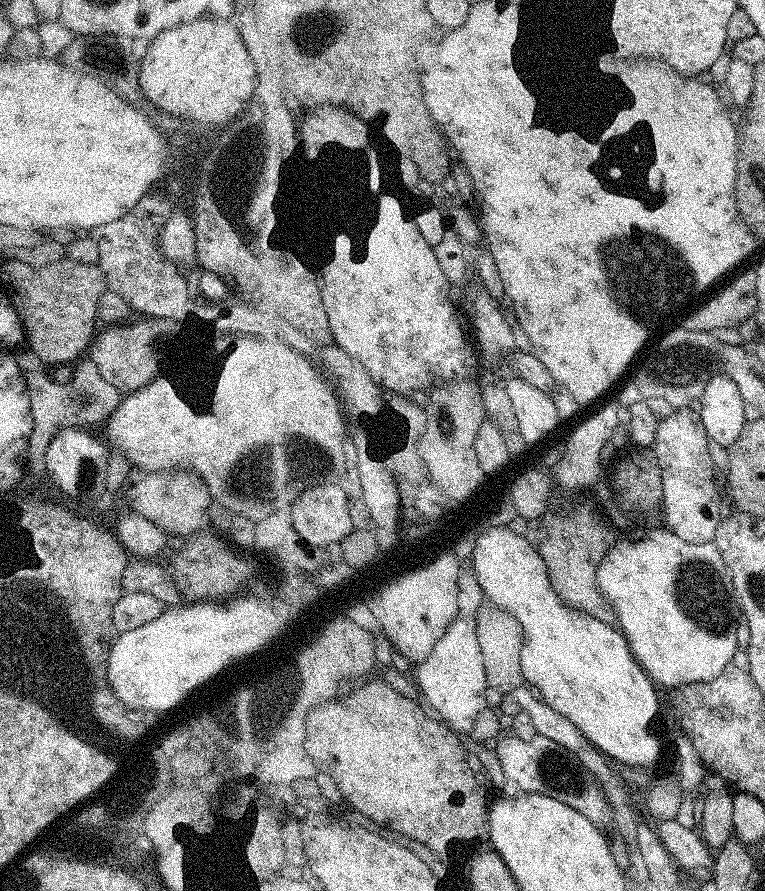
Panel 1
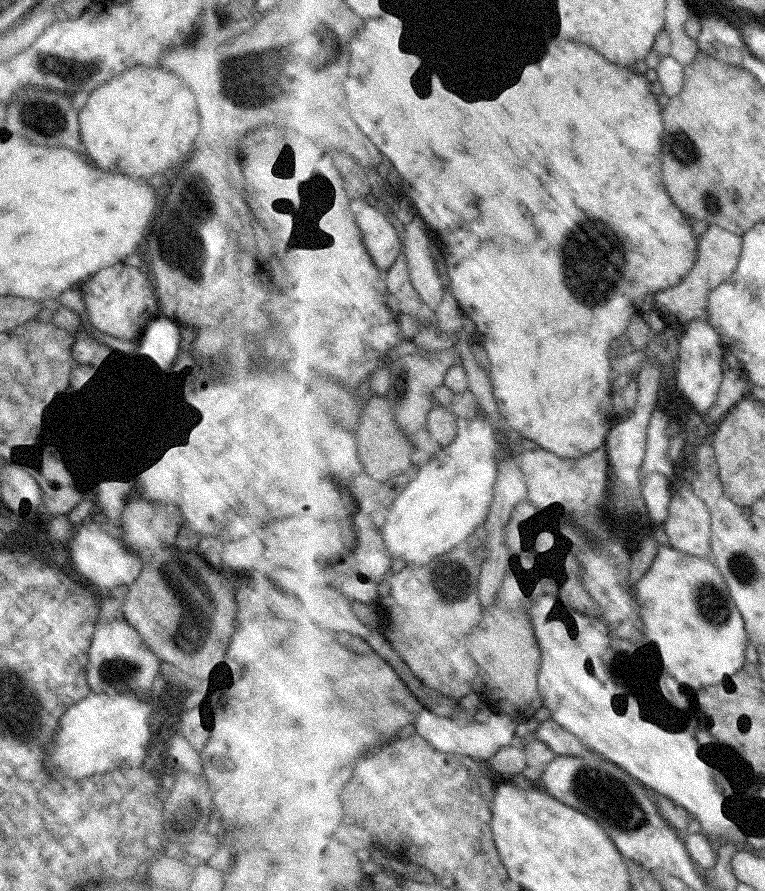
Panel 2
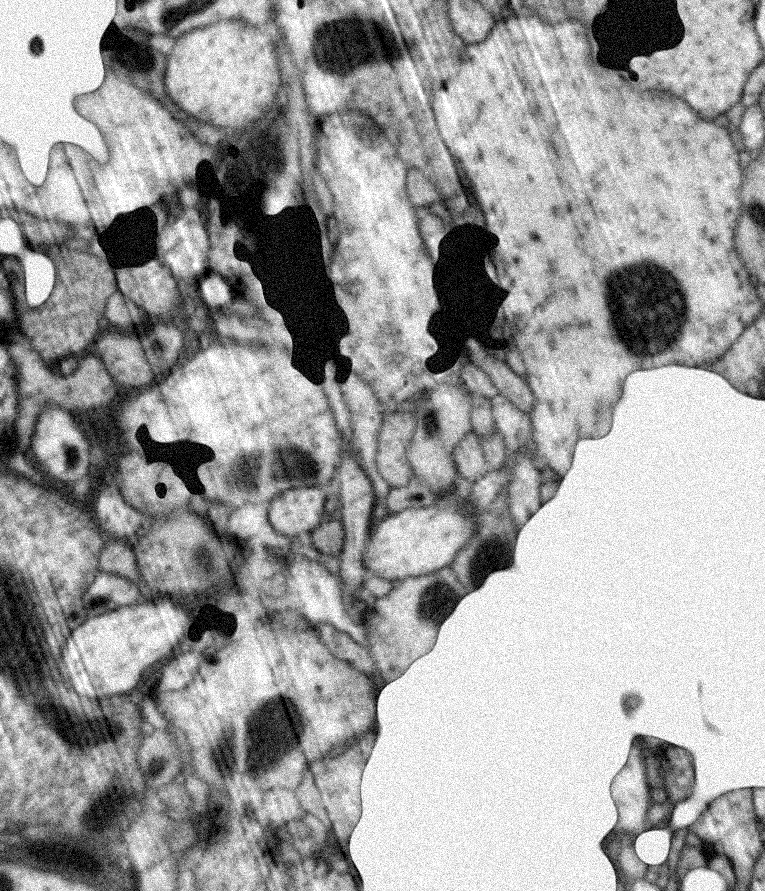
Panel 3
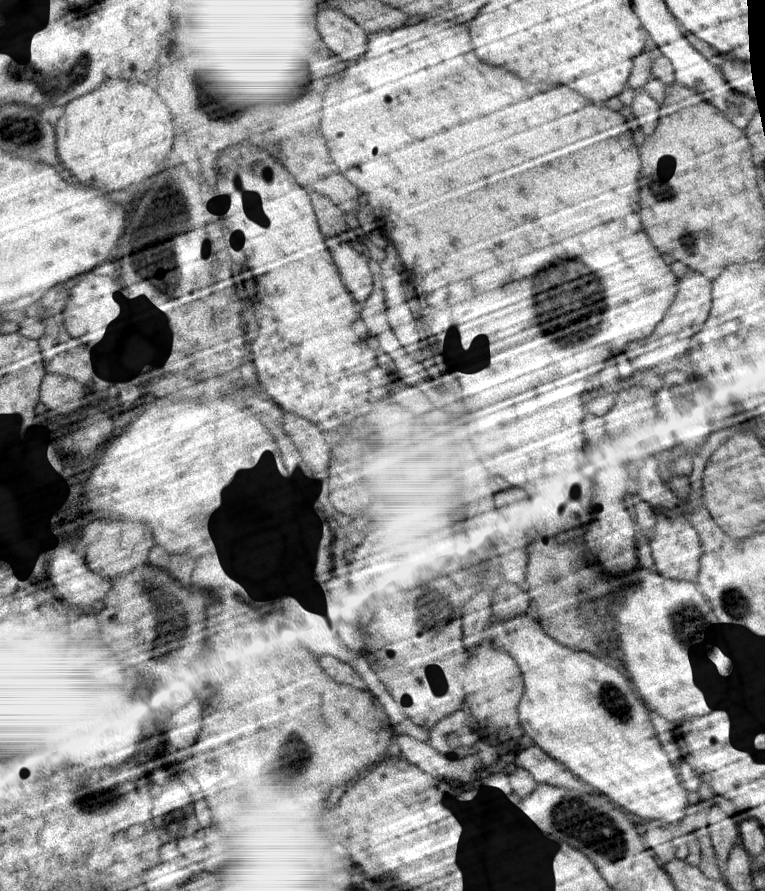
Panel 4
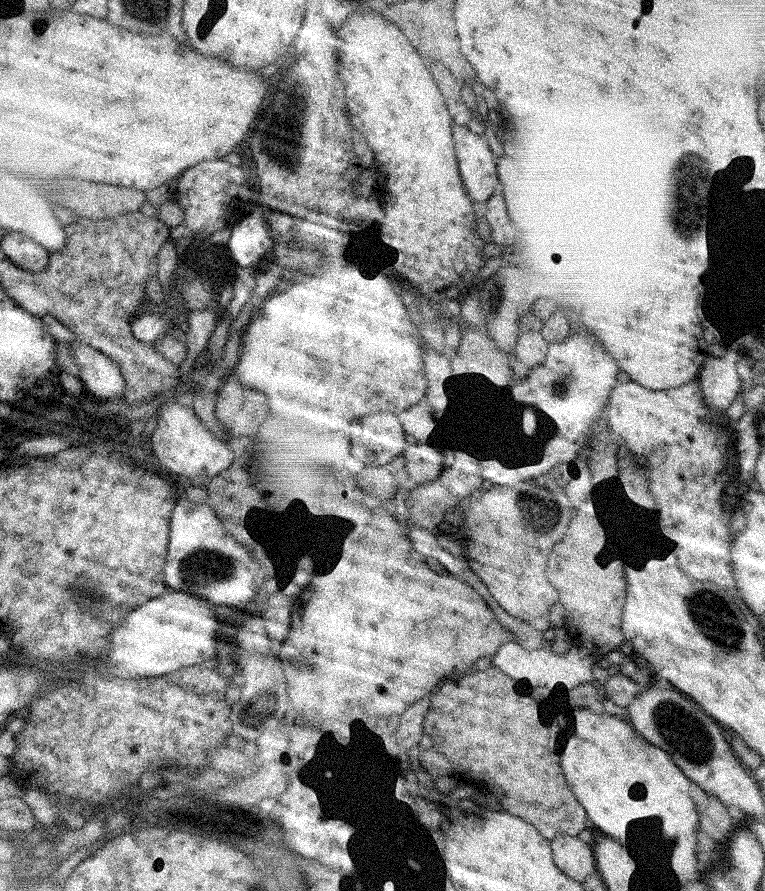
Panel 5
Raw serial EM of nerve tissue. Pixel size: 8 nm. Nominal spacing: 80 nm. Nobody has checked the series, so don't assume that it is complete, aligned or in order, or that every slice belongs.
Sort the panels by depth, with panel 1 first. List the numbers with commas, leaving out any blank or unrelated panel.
1, 3, 4, 2, 5

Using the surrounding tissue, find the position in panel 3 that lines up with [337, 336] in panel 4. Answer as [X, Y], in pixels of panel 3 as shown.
[409, 305]

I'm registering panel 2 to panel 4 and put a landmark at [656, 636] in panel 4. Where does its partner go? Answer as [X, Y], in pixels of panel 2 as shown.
[670, 606]

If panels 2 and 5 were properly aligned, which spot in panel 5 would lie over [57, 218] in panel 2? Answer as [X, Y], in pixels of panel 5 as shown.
[160, 110]

